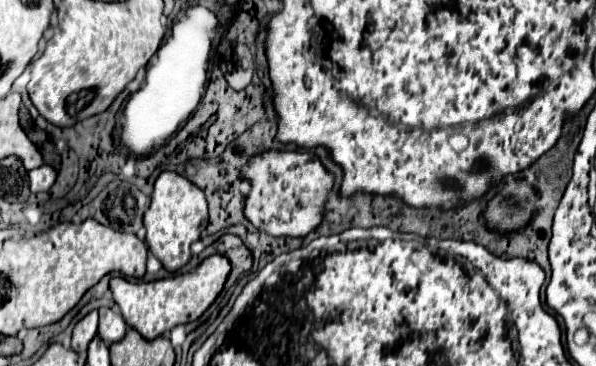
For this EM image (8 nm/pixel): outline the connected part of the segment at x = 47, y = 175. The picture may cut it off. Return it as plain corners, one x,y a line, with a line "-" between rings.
42,164
40,168
30,170
28,176
30,176
30,190
32,192
48,192
56,182
56,170
48,164

